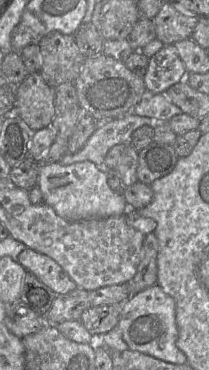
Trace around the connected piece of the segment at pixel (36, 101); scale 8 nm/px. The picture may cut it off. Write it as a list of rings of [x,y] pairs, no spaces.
[[[40,72],[29,74],[16,89],[17,115],[38,131],[49,126],[55,115],[55,88],[50,87]]]

